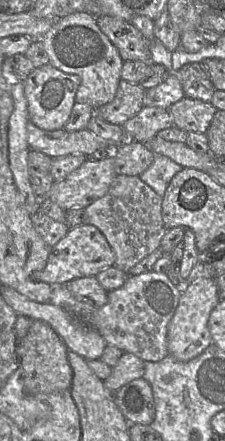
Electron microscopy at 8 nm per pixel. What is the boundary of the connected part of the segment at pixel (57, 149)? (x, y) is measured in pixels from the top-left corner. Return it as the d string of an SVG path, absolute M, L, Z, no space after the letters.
M28 121L27 132L30 148L40 151L51 158L63 157L69 154L88 156L97 149L118 146L109 144L107 140L88 129L78 131L67 131L64 128L44 130Z

